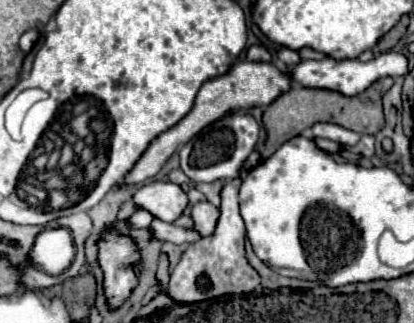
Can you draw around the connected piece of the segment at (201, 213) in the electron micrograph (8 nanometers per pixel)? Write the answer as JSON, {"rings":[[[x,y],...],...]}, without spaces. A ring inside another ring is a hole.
{"rings":[[[203,201],[203,203],[193,205],[191,215],[193,215],[193,221],[195,221],[195,229],[203,237],[209,237],[209,235],[213,235],[215,227],[217,227],[217,219],[219,219],[221,213],[215,205],[211,205],[209,201]]]}

